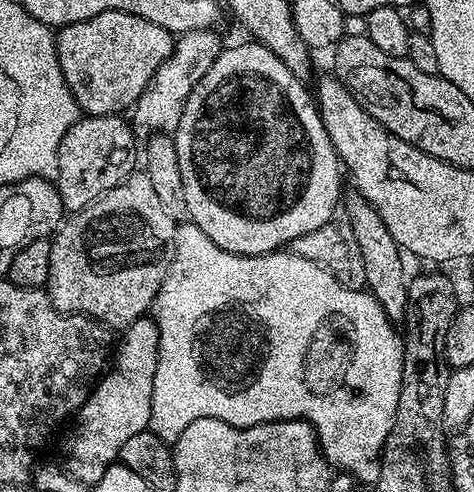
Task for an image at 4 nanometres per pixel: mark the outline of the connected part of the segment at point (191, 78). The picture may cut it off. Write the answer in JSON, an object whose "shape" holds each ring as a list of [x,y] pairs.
{"shape":[[[213,28],[192,30],[181,33],[174,41],[174,53],[152,74],[148,86],[140,94],[140,98],[132,109],[132,127],[139,137],[149,138],[155,134],[173,134],[180,126],[180,114],[184,114],[184,106],[188,94],[208,74],[212,62],[222,53],[224,41]]]}

